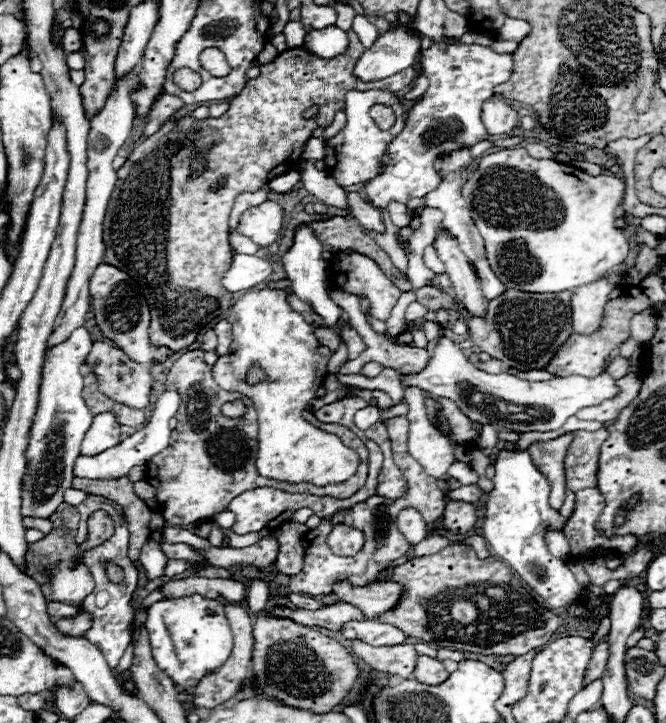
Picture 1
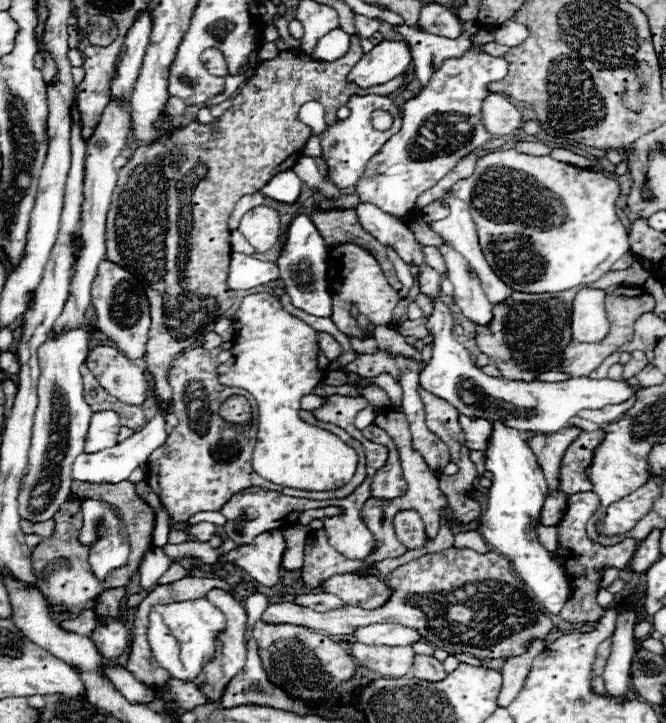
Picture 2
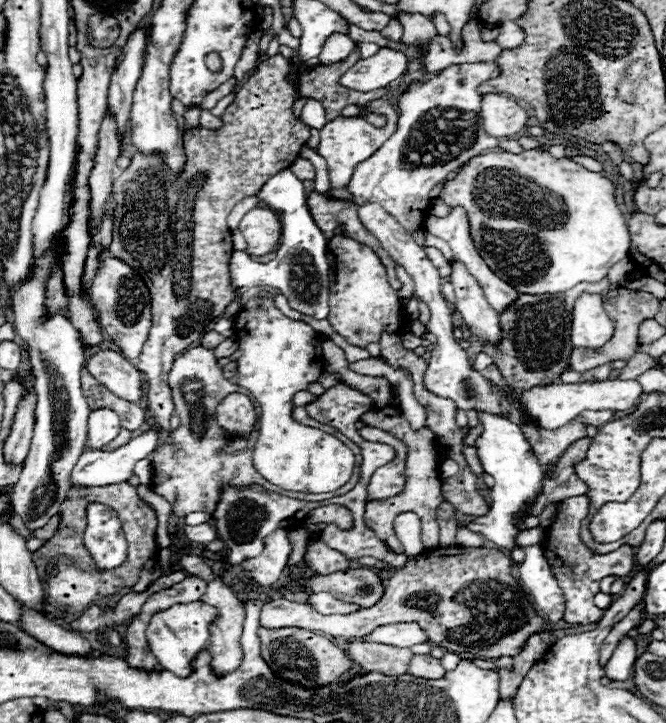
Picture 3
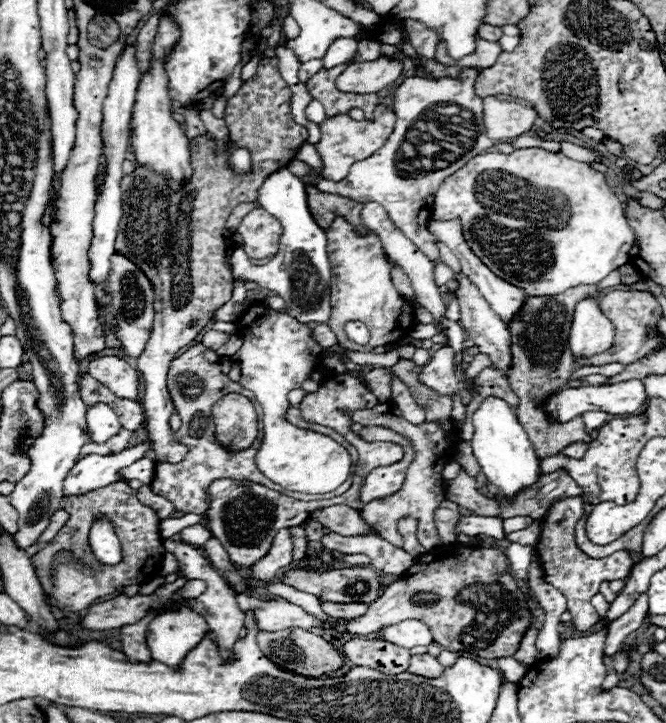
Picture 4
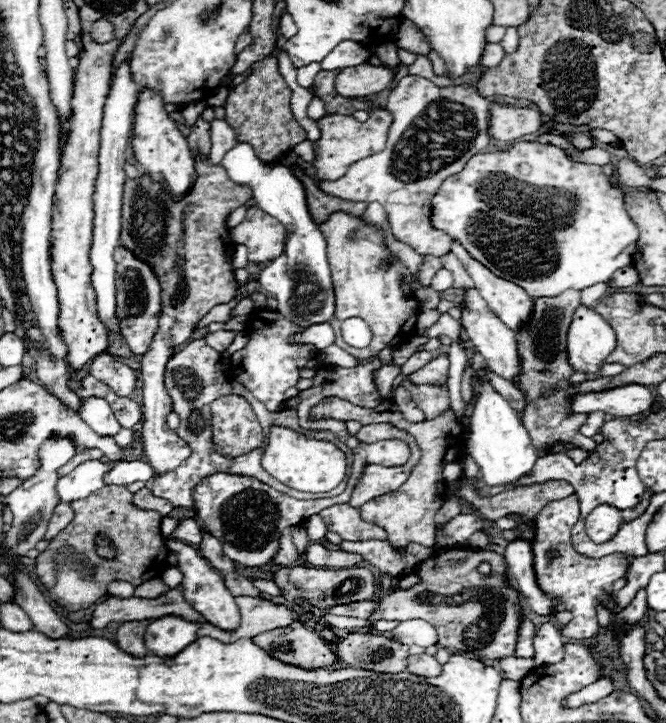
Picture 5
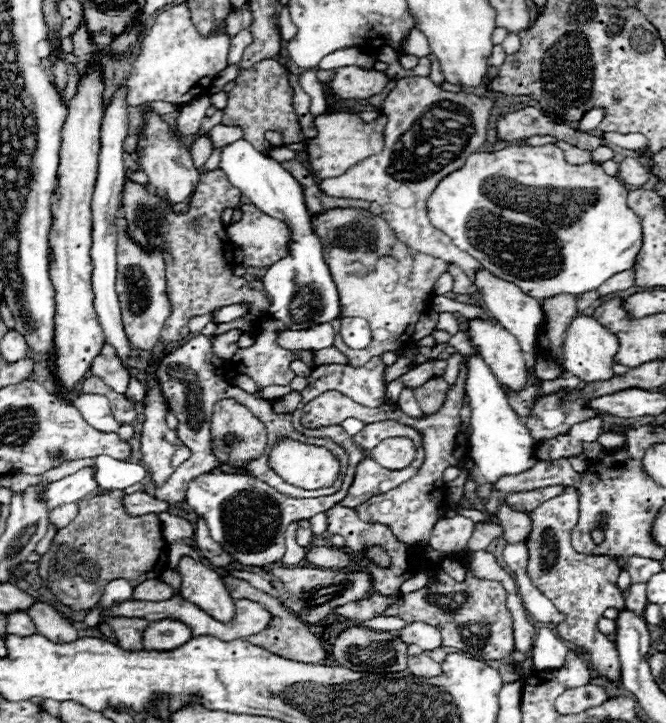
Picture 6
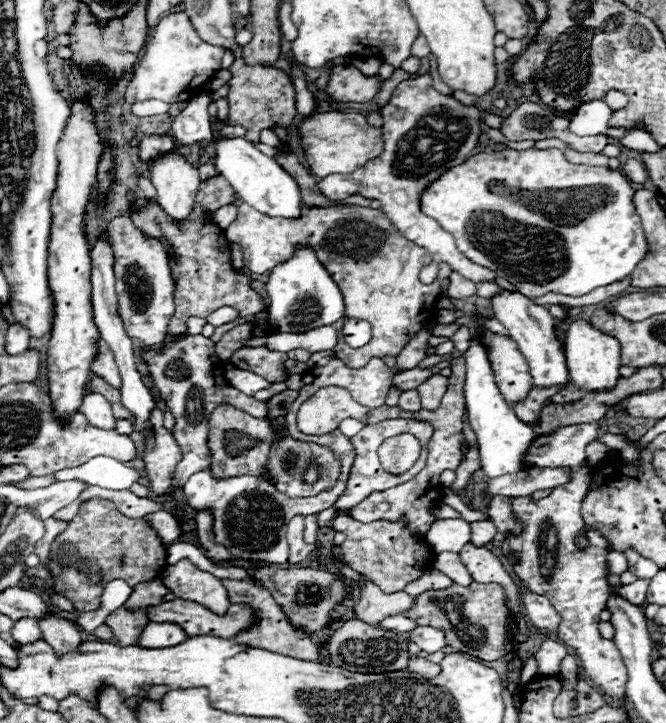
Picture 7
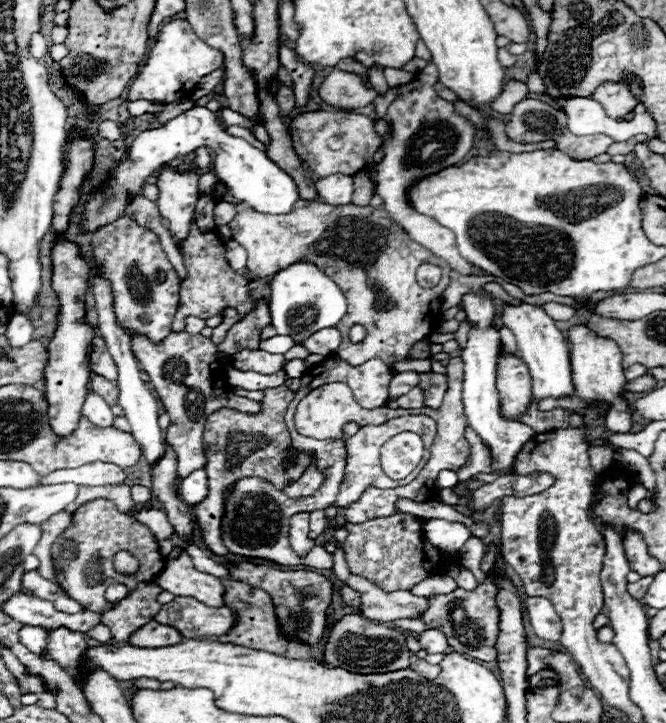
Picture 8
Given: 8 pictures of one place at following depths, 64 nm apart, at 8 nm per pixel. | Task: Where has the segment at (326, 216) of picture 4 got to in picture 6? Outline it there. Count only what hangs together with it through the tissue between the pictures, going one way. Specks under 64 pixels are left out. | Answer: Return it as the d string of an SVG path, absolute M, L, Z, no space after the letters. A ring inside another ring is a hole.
M292 160L292 162L284 162L282 164L284 168L288 168L288 172L300 182L302 190L304 190L304 196L306 196L306 208L310 210L310 214L320 214L320 212L326 212L326 210L332 210L332 208L368 208L370 202L362 202L362 200L348 200L348 198L332 198L332 196L326 196L314 176L298 162L298 160Z

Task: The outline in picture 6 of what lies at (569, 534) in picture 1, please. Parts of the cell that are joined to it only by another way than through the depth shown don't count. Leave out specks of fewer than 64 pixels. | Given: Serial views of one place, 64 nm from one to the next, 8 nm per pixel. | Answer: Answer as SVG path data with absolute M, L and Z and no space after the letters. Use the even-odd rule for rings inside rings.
M566 488L562 496L556 496L540 504L530 514L532 532L528 536L528 576L532 584L552 600L552 604L566 616L564 622L556 626L562 640L568 640L588 652L588 662L594 672L610 682L618 682L622 668L614 642L610 642L596 626L598 618L606 608L624 608L624 598L616 588L616 578L622 568L614 556L586 556L578 554L570 544L572 528L578 524L578 490Z

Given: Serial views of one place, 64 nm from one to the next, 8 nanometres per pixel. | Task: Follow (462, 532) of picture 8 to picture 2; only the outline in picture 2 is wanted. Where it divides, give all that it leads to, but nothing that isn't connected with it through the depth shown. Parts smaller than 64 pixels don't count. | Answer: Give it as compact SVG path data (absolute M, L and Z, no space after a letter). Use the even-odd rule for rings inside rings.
M492 422L492 426L494 434L486 452L486 470L492 472L492 488L488 492L486 514L480 520L480 534L494 552L510 560L514 572L526 582L548 614L556 616L570 598L570 580L562 572L562 566L538 542L536 528L540 524L544 500L548 498L548 482L532 450L520 438L520 432L506 428L502 422Z

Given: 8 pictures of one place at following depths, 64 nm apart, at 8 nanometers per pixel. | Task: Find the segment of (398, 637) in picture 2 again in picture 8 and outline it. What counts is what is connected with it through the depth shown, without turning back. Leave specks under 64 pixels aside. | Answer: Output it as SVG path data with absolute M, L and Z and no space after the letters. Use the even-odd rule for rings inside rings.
M430 628L430 630L424 630L420 634L416 634L418 642L422 644L422 650L426 650L428 654L438 654L438 652L446 652L448 648L448 638L444 632L436 630L436 628Z

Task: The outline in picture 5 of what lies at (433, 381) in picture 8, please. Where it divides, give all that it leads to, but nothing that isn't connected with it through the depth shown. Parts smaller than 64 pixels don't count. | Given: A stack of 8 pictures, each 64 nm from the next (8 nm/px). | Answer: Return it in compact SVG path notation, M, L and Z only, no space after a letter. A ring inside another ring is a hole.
M404 376L402 384L412 394L414 402L418 404L418 408L422 408L422 412L428 420L440 416L440 412L446 412L450 408L447 385L423 384L416 386L410 382L410 376Z

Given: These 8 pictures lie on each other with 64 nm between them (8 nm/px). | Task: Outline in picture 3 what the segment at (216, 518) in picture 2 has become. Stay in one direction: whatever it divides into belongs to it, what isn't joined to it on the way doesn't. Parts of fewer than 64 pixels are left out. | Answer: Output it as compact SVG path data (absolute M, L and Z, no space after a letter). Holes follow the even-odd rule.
M194 512L194 514L188 514L184 518L184 524L186 526L198 526L198 524L204 524L204 522L212 522L214 520L214 514L208 514L208 512Z

